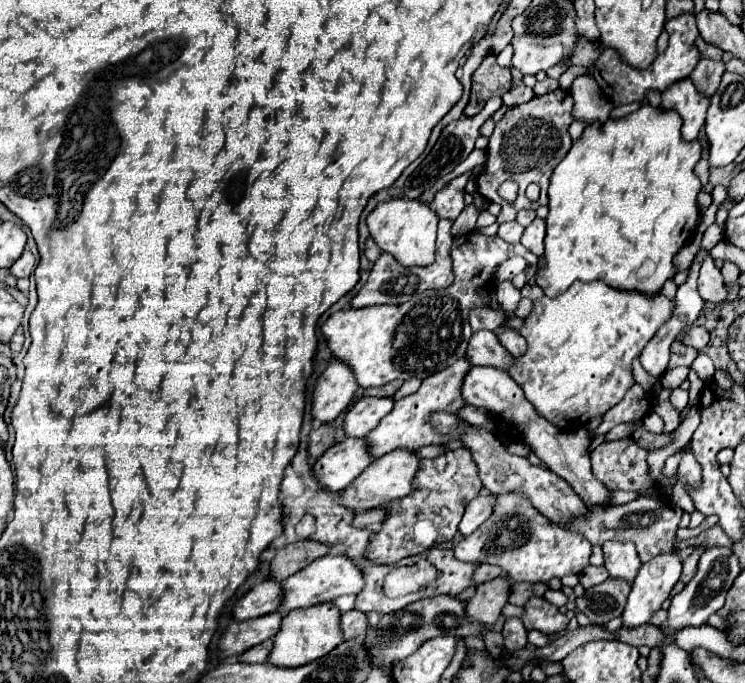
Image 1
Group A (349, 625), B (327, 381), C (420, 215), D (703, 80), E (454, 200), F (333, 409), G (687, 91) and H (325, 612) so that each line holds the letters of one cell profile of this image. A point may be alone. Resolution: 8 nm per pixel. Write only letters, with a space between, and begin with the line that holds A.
A
B F
C
D
E
G
H

